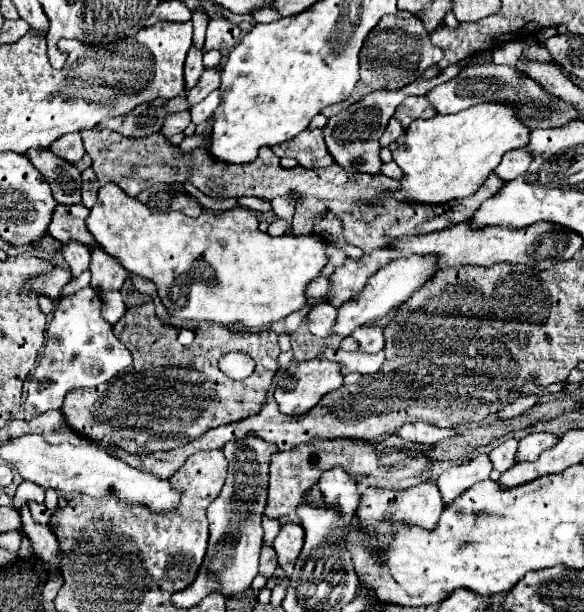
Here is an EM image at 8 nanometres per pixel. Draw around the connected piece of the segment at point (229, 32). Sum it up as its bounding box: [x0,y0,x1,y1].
[205,18,241,50]

